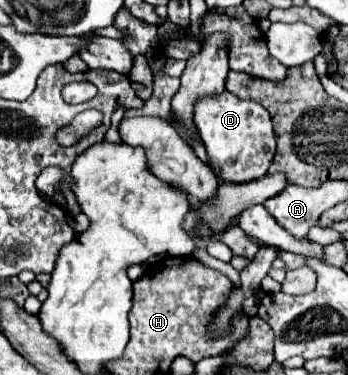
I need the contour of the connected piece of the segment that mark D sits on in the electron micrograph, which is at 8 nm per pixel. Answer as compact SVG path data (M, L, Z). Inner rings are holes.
M224 91L218 97L208 97L194 105L194 123L200 131L202 143L210 157L210 169L220 183L248 183L268 173L276 153L276 139L272 131L270 113L254 101L244 101Z

